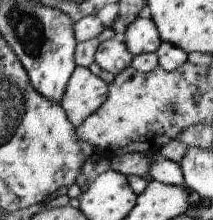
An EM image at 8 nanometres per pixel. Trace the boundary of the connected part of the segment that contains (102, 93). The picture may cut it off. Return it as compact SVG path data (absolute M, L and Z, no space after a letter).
M75 66L58 104L63 109L67 121L76 128L105 101L106 97L107 84L88 68Z

